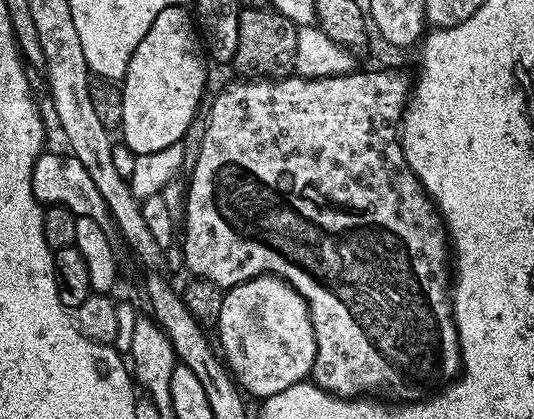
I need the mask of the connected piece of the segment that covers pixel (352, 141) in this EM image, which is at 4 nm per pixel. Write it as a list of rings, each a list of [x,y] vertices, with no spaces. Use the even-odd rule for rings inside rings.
[[[367,70],[364,74],[352,72],[334,76],[292,76],[255,81],[259,82],[231,82],[219,95],[212,97],[212,116],[205,142],[201,145],[197,168],[185,186],[187,231],[181,242],[182,264],[192,270],[190,273],[194,277],[204,278],[220,288],[239,286],[250,278],[260,276],[274,276],[288,282],[311,309],[317,356],[310,377],[315,385],[328,394],[348,400],[360,396],[382,396],[400,403],[422,399],[444,380],[454,379],[458,375],[461,359],[449,297],[449,242],[434,202],[423,191],[418,176],[407,167],[403,155],[401,123],[409,101],[409,82],[395,70],[388,74],[383,70]]]

